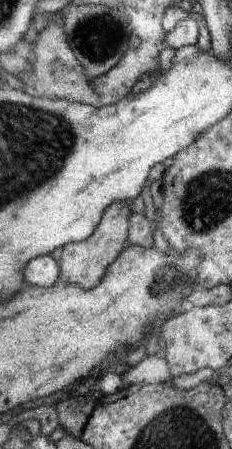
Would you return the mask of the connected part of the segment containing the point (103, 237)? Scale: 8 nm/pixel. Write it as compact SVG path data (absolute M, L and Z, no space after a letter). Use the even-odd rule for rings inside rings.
M114 201L112 205L106 207L96 231L88 239L76 243L69 243L62 247L62 253L60 253L60 260L58 261L60 281L63 284L78 285L82 289L96 287L102 281L102 277L106 273L106 267L113 261L116 261L116 257L127 246L129 236L128 218L132 212L131 203Z

